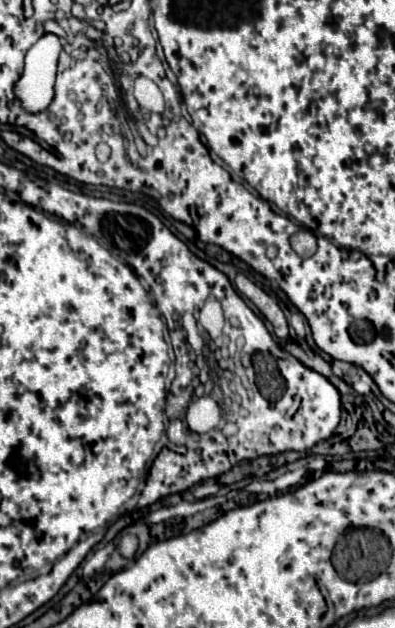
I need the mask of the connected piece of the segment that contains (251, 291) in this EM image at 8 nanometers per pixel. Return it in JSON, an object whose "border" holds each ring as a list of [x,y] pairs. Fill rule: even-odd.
{"border":[[[243,273],[237,275],[235,285],[237,285],[239,293],[245,295],[261,311],[261,315],[273,325],[273,331],[275,331],[277,337],[283,339],[283,337],[289,335],[289,327],[287,327],[287,321],[285,321],[281,307],[263,289],[259,289],[255,283],[251,283]]]}

